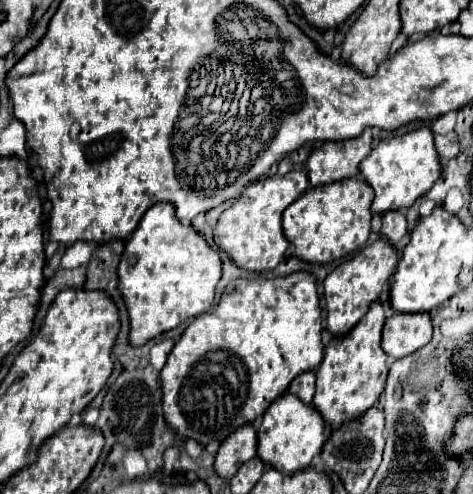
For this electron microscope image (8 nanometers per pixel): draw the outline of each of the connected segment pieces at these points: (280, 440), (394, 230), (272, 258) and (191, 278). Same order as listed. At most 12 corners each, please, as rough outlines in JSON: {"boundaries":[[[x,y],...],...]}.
{"boundaries":[[[286,392],[258,426],[258,456],[284,474],[308,468],[326,440],[312,404]],[[406,210],[386,212],[382,234],[396,244],[406,232]],[[304,170],[260,178],[222,212],[216,246],[240,268],[276,268],[290,246],[282,212]],[[174,204],[126,240],[130,342],[204,314],[222,258]]]}

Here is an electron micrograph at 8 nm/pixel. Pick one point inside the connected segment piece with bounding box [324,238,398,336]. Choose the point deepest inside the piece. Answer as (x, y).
(349, 290)

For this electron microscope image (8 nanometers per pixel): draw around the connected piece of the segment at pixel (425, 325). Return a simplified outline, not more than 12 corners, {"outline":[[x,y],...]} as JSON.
{"outline":[[426,312],[392,314],[382,348],[404,358],[432,338]]}

